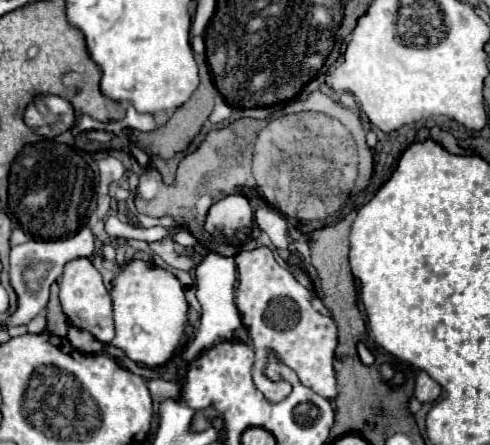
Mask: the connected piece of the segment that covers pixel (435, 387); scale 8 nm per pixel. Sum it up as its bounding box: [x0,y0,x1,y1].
[415,371,441,403]

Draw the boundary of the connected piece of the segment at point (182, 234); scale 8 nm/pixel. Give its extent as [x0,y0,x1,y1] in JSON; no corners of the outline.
[173,229,197,247]

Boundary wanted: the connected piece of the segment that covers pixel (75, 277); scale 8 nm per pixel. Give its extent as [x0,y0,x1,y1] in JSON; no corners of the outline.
[59,259,115,345]

